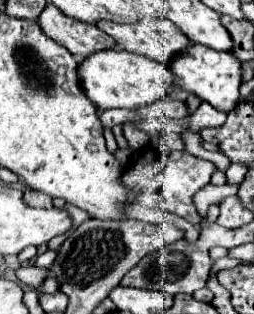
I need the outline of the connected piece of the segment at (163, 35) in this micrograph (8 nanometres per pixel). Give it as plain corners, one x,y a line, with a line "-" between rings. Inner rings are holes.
141,19
135,25
101,21
99,29
115,39
119,49
139,53
169,65
191,45
189,37
169,19

